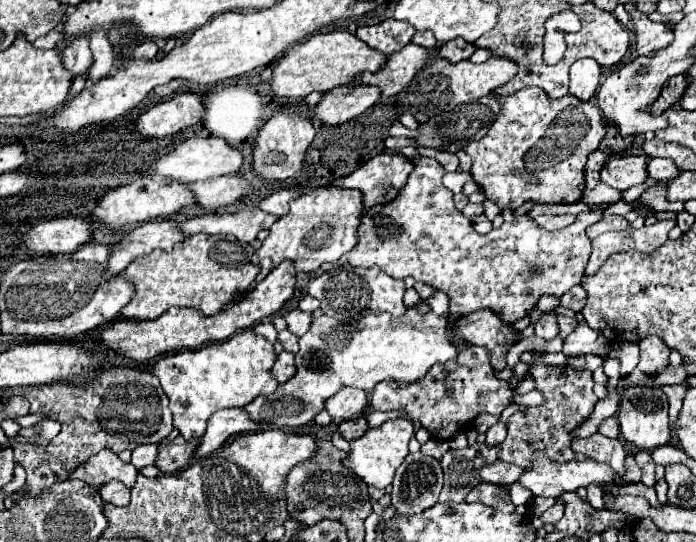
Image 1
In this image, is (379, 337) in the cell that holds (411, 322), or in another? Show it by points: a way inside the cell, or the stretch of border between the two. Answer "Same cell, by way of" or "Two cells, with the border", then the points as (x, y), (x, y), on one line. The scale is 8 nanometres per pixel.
Same cell, by way of (396, 335)

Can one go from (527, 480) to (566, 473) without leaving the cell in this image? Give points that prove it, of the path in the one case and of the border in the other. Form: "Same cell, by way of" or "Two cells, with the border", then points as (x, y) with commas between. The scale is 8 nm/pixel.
Same cell, by way of (538, 480)

